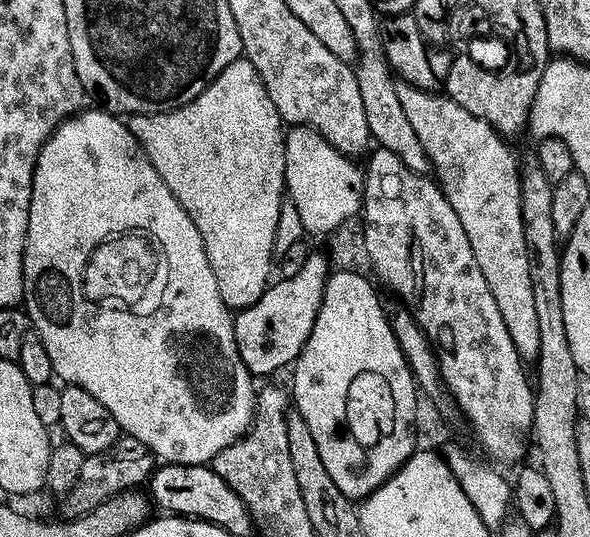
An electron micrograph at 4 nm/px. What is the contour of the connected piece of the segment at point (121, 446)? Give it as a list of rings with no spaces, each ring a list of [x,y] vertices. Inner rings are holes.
[[[119,436],[118,442],[104,452],[92,453],[84,457],[79,480],[61,498],[63,518],[83,517],[96,511],[96,507],[108,503],[108,499],[112,499],[117,493],[134,491],[145,486],[155,468],[156,458],[147,445],[140,443],[140,439],[135,437]]]

